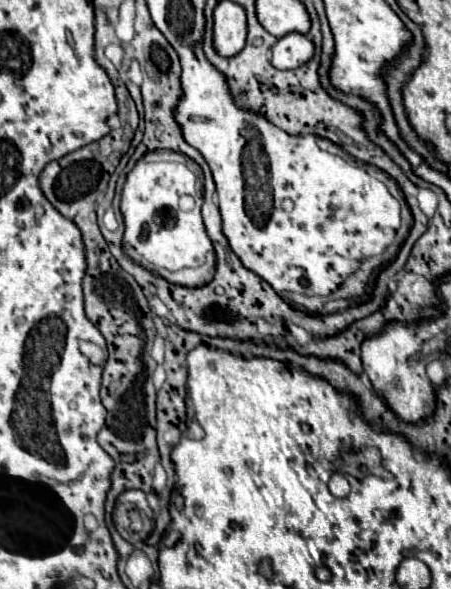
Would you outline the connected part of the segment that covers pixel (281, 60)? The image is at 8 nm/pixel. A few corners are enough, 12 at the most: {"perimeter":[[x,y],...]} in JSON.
{"perimeter":[[287,34],[271,46],[271,66],[291,70],[313,56],[303,34]]}

